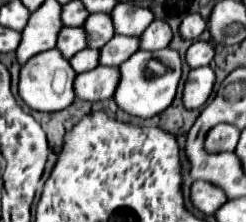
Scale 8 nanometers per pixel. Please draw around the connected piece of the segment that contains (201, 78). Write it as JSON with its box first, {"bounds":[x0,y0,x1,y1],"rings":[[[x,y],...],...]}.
{"bounds":[183,67,215,109],"rings":[[[211,67],[191,69],[183,87],[183,107],[199,109],[209,99],[213,81],[215,81],[215,73],[211,71]]]}

